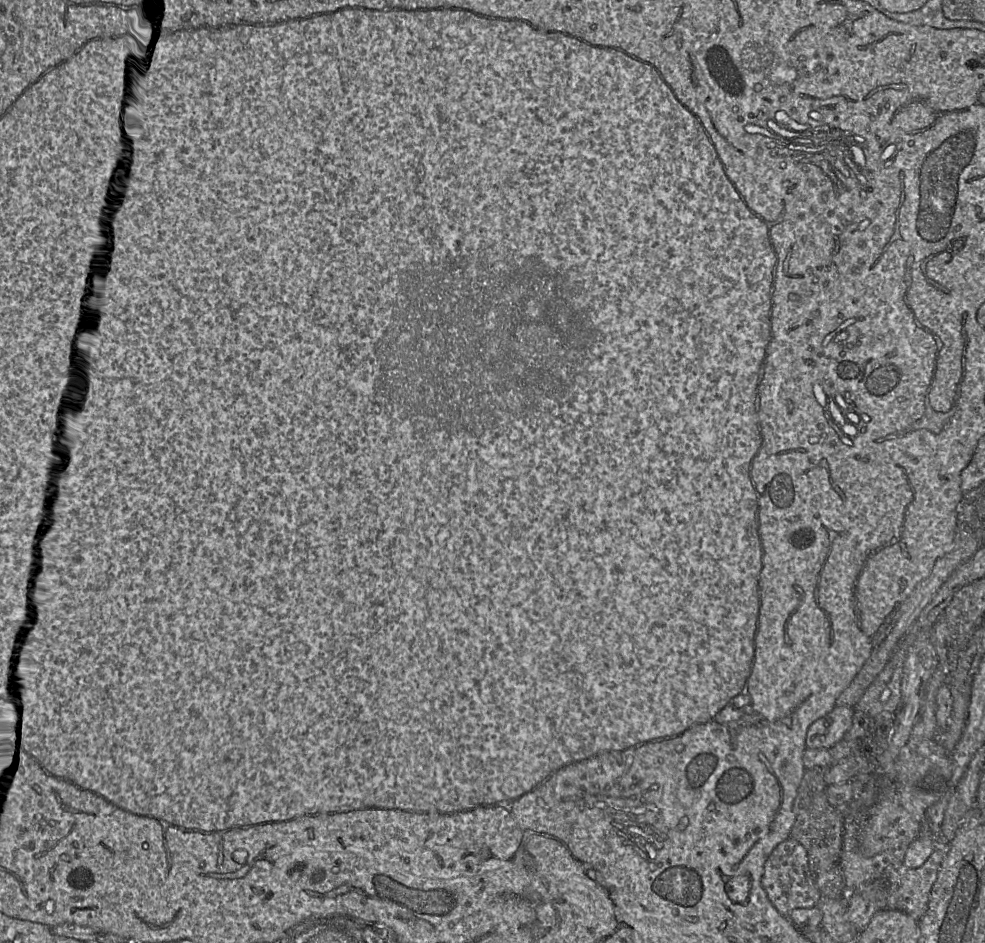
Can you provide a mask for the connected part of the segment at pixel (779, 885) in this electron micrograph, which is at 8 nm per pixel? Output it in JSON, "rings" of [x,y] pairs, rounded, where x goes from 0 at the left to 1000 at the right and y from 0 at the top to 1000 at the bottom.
{"rings":[[[803,887],[790,895],[781,907],[776,916],[773,936],[786,962],[796,971],[801,971],[808,963],[829,961],[834,953],[832,945],[821,922],[819,903]]]}

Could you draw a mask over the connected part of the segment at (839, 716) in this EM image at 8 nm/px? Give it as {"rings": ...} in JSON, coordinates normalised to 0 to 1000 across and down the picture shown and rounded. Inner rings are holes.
{"rings":[[[848,749],[838,759],[827,764],[819,774],[818,793],[843,794],[863,774],[867,756],[867,750]]]}

